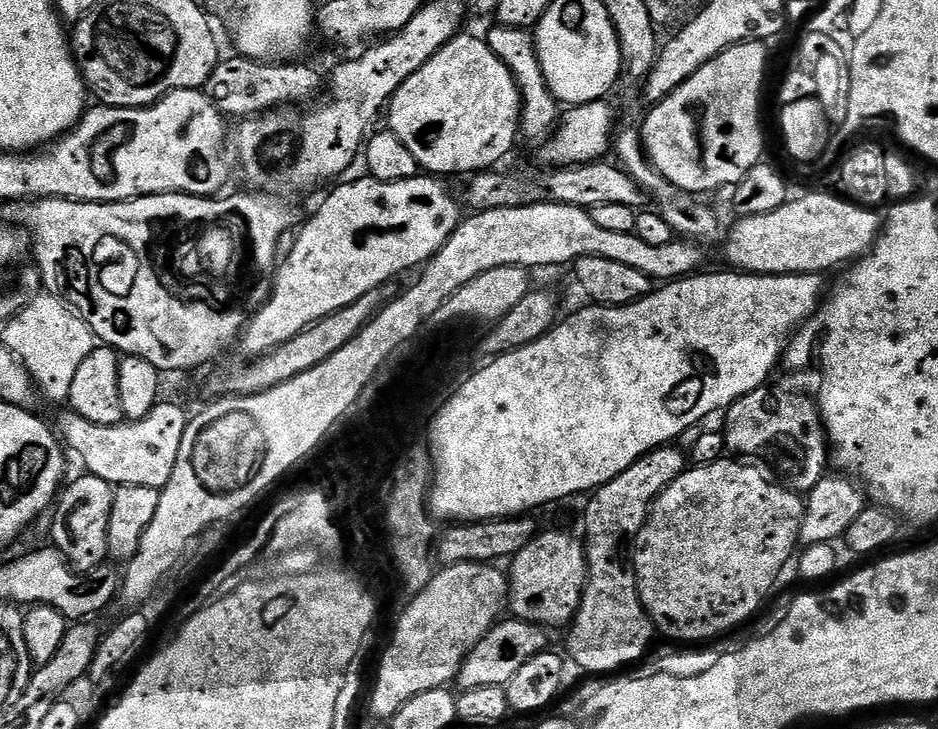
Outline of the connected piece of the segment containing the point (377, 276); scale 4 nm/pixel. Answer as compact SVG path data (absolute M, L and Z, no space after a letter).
M421 174L410 178L409 180L403 180L402 182L378 182L371 178L363 178L364 180L352 180L349 184L337 183L332 193L325 198L320 204L320 209L309 218L304 224L304 229L296 236L296 241L292 244L292 249L287 252L286 255L279 261L278 267L274 273L274 279L271 281L270 287L272 287L272 293L268 296L268 301L257 310L256 316L254 315L249 319L242 335L239 337L238 345L245 352L245 357L255 358L262 356L264 353L274 350L282 342L290 342L290 338L294 338L299 332L304 332L314 322L318 322L322 318L326 318L330 314L334 314L338 310L342 310L346 306L350 306L358 298L362 298L362 294L366 294L370 290L379 288L382 284L395 281L395 276L403 274L407 268L419 269L421 265L432 259L436 255L438 249L447 242L450 238L450 234L455 228L460 225L462 219L462 211L456 205L454 197L448 193L448 188L443 179L437 178L432 174Z

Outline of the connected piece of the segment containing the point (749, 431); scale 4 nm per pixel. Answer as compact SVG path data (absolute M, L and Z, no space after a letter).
M772 387L754 390L727 408L722 425L724 447L733 457L769 464L780 475L777 476L779 483L785 488L797 494L807 494L824 479L830 468L830 449L820 410L811 395Z

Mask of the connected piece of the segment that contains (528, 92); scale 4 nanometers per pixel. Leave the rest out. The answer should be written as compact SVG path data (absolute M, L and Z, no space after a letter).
M505 24L495 26L486 33L490 50L506 62L506 66L514 74L516 85L520 91L520 136L539 141L556 131L556 125L562 115L561 105L552 97L546 78L542 74L542 66L538 58L535 35L526 28L511 28Z

